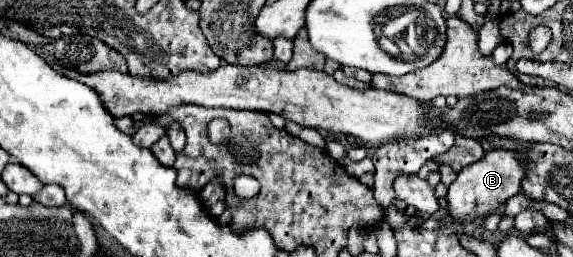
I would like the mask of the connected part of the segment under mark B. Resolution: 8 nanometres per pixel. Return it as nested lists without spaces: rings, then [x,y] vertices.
[[[508,149],[488,151],[486,157],[480,159],[478,163],[464,167],[462,173],[458,173],[456,181],[448,187],[446,201],[448,201],[450,219],[466,225],[466,223],[472,223],[474,219],[490,215],[520,191],[522,177],[524,177],[524,165],[518,161],[514,151],[508,151]]]

